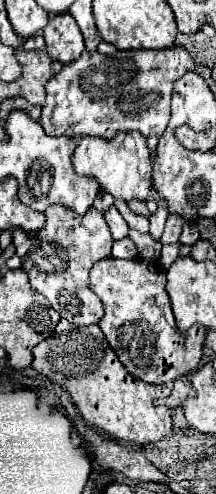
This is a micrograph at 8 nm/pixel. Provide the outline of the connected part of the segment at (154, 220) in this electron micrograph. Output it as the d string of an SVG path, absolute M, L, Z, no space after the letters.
M152 188L152 192L150 192L150 196L152 196L154 202L158 204L158 212L150 216L150 234L152 234L154 240L160 240L162 230L164 230L164 222L166 222L166 218L168 218L168 206L166 206L166 200L164 200L154 188Z

